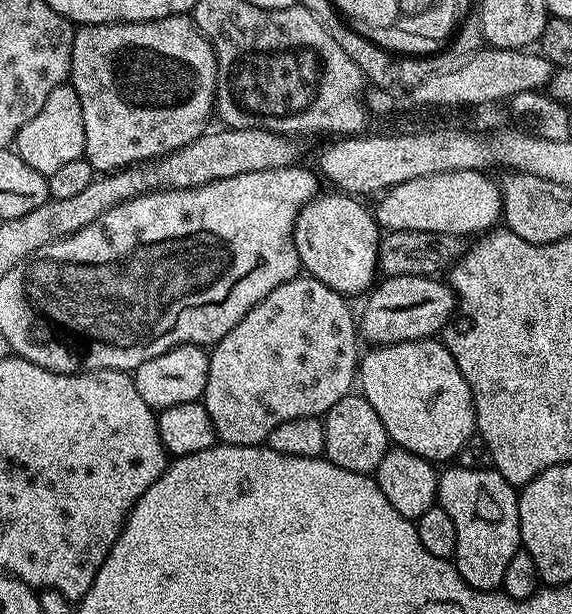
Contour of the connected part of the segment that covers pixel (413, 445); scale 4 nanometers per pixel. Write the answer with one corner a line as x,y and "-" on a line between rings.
438,338
383,344
371,347
369,351
367,356
365,353
361,357
356,380
360,385
360,395
369,402
372,410
376,410
376,414
380,414
380,422
384,422
387,436
397,447
425,460
453,461
464,446
464,442
468,442
476,432
472,390
468,382
464,382
464,374
460,374
460,366
456,366
456,358
452,358
446,345

